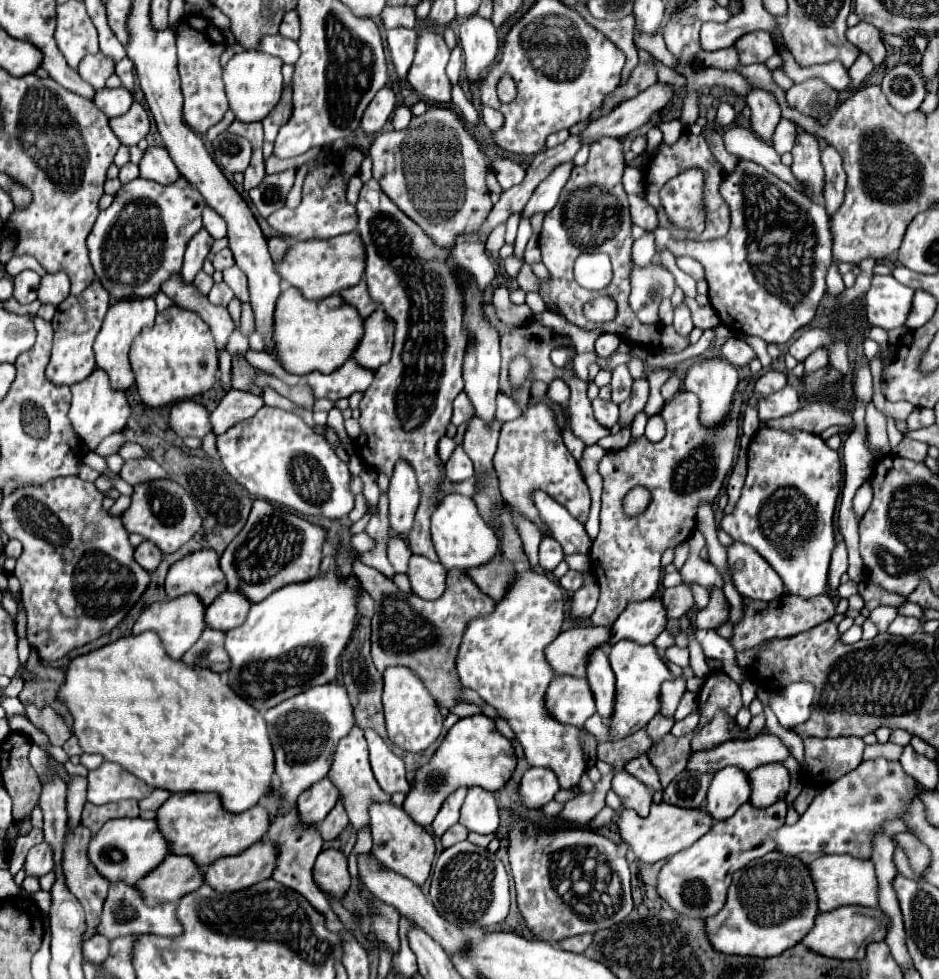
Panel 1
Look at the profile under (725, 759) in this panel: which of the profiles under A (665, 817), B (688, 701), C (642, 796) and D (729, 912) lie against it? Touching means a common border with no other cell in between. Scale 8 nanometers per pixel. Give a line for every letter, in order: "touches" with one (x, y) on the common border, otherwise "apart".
A: apart
B: apart
C: apart
D: apart

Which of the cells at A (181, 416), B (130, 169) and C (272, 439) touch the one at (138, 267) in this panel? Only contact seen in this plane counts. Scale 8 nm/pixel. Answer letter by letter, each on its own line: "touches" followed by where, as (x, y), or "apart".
A: apart
B: touches (130, 181)
C: apart

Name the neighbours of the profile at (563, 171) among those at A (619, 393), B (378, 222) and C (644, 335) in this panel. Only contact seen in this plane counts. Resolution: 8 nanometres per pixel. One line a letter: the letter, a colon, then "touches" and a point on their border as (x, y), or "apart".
A: apart
B: touches (541, 182)
C: touches (561, 190)

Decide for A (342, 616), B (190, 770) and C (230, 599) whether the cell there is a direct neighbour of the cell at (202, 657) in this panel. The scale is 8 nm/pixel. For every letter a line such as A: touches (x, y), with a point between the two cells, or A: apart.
A: touches (227, 653)
B: touches (203, 666)
C: touches (216, 629)

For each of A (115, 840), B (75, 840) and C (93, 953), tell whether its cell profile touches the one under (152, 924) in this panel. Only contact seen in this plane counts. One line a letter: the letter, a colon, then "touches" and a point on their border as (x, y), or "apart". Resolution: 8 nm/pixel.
A: touches (123, 881)
B: touches (102, 907)
C: touches (103, 935)

